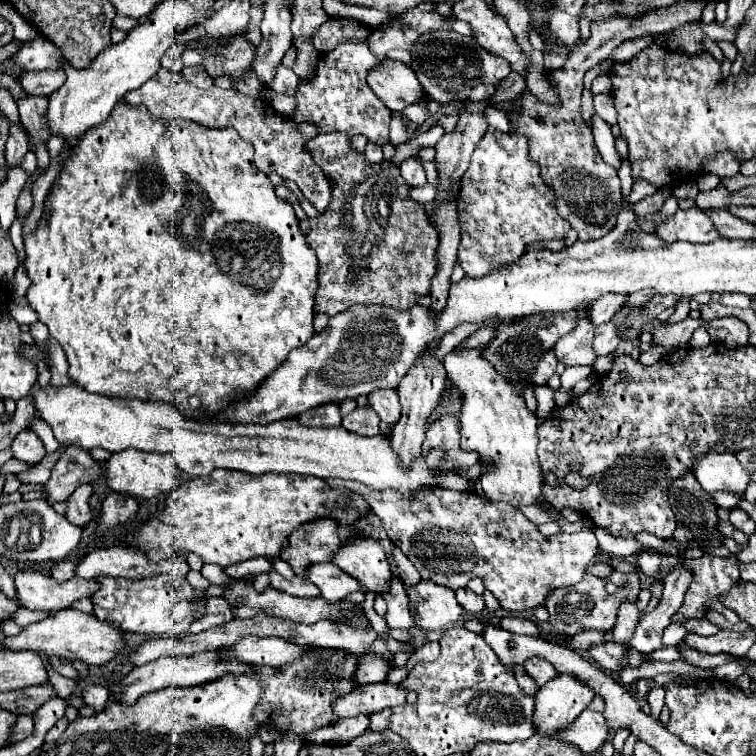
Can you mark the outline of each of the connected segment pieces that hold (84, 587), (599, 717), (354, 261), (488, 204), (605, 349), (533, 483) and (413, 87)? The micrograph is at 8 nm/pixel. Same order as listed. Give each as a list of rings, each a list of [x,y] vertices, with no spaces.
[[[18,572],[14,582],[22,606],[28,610],[44,612],[70,608],[72,602],[80,598],[92,598],[100,590],[100,584],[96,580],[70,578],[66,582],[56,582],[54,578],[42,576],[38,572]]]
[[[584,710],[584,714],[580,714],[580,718],[576,718],[576,722],[568,726],[568,730],[564,730],[564,734],[560,734],[558,740],[572,742],[584,754],[590,754],[596,752],[608,740],[608,736],[610,736],[610,728],[606,724],[604,714]]]
[[[318,134],[306,142],[306,150],[312,154],[314,162],[322,166],[322,172],[332,180],[332,202],[326,212],[316,218],[300,220],[300,230],[306,236],[308,246],[318,258],[318,292],[316,292],[316,312],[336,316],[350,306],[390,306],[396,310],[408,310],[418,304],[418,300],[430,292],[430,280],[436,274],[436,248],[438,232],[430,224],[424,206],[408,198],[410,186],[400,176],[398,166],[390,162],[368,164],[362,154],[358,154],[344,134]]]
[[[488,128],[480,138],[458,192],[462,242],[458,260],[468,276],[480,276],[500,262],[514,262],[528,242],[560,240],[570,226],[554,210],[554,194],[542,182],[540,168],[528,154],[522,134]]]
[[[612,322],[600,324],[594,328],[594,342],[592,342],[592,350],[594,354],[612,354],[616,350],[616,346],[620,344],[620,332],[616,332],[618,326]]]
[[[480,348],[474,350],[452,350],[444,358],[444,368],[454,388],[464,396],[464,408],[460,412],[462,448],[476,450],[488,472],[480,478],[482,490],[490,502],[506,502],[514,508],[538,506],[544,486],[540,460],[536,454],[538,446],[538,420],[528,412],[524,398],[512,390],[504,376],[496,374],[490,362],[480,358]]]
[[[384,58],[368,72],[366,82],[392,112],[402,112],[422,96],[422,86],[414,70],[400,60]]]

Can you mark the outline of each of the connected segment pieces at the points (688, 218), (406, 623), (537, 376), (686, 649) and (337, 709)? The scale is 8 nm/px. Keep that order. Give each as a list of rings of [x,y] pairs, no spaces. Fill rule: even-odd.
[[[690,208],[690,210],[678,210],[674,216],[662,220],[656,228],[656,234],[664,238],[666,242],[714,242],[720,238],[712,218],[700,210],[700,208]]]
[[[394,576],[388,584],[388,590],[380,592],[380,596],[388,604],[386,622],[390,628],[412,628],[412,626],[416,626],[416,620],[414,620],[412,612],[408,610],[408,594],[406,594],[406,586],[404,586],[402,578]]]
[[[546,352],[542,356],[542,362],[536,366],[532,382],[536,386],[546,385],[548,380],[550,380],[550,376],[554,376],[554,372],[556,372],[556,356],[552,352]]]
[[[680,642],[678,652],[682,654],[682,660],[686,660],[688,664],[698,666],[698,668],[716,668],[716,666],[722,666],[722,664],[728,664],[728,662],[736,662],[742,668],[754,666],[754,662],[750,662],[746,658],[738,658],[738,656],[732,656],[732,654],[708,654],[708,652],[700,652],[696,648],[690,648],[686,642]]]
[[[366,684],[356,686],[350,694],[340,696],[332,702],[332,712],[338,718],[350,716],[370,716],[388,706],[398,706],[406,702],[406,690],[400,690],[396,684]]]

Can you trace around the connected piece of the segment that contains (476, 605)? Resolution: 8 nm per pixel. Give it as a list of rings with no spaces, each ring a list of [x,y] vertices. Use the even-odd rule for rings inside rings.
[[[458,588],[456,590],[456,598],[460,602],[460,606],[468,612],[480,612],[484,608],[484,600],[482,596],[474,594],[470,588]]]

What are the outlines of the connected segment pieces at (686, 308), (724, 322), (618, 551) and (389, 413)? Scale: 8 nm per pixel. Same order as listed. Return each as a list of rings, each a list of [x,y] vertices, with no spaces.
[[[679,301],[671,315],[669,322],[679,322],[689,317],[690,306],[687,301]]]
[[[736,316],[712,320],[710,324],[706,324],[706,328],[710,332],[712,342],[720,342],[724,346],[744,346],[744,344],[748,344],[748,326]]]
[[[596,527],[594,534],[598,539],[599,548],[610,555],[627,557],[644,550],[643,545],[636,538],[614,536],[606,528]]]
[[[374,390],[372,394],[368,394],[368,404],[382,422],[392,424],[400,418],[400,402],[396,390]]]

